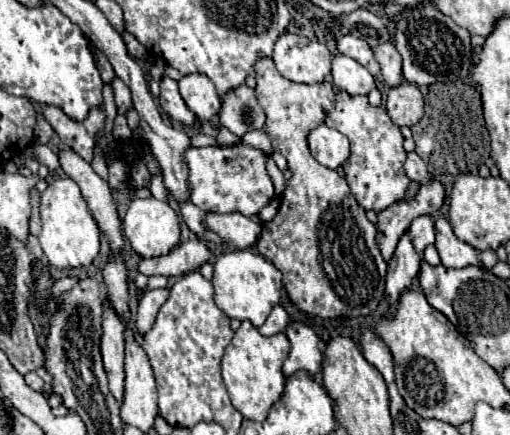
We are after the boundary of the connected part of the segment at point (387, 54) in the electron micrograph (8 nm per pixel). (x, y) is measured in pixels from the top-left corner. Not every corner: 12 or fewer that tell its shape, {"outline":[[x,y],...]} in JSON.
{"outline":[[392,42],[372,52],[390,86],[402,84],[402,58]]}

